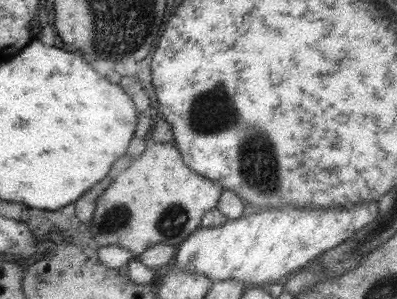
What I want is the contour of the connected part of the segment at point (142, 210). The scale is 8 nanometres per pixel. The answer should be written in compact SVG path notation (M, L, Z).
M150 143L149 148L143 154L140 154L138 160L134 160L134 162L126 167L120 167L120 169L115 172L115 176L118 176L118 178L113 179L110 187L98 198L98 201L96 201L96 212L94 212L94 216L92 216L90 222L90 233L93 234L91 240L94 241L94 244L98 245L98 248L110 245L120 246L130 251L134 258L137 258L140 253L150 248L150 246L157 245L158 243L179 247L196 229L201 228L202 217L204 217L206 212L217 208L217 202L221 200L221 195L224 193L221 182L203 177L193 168L186 165L184 156L181 155L181 151L175 144Z

